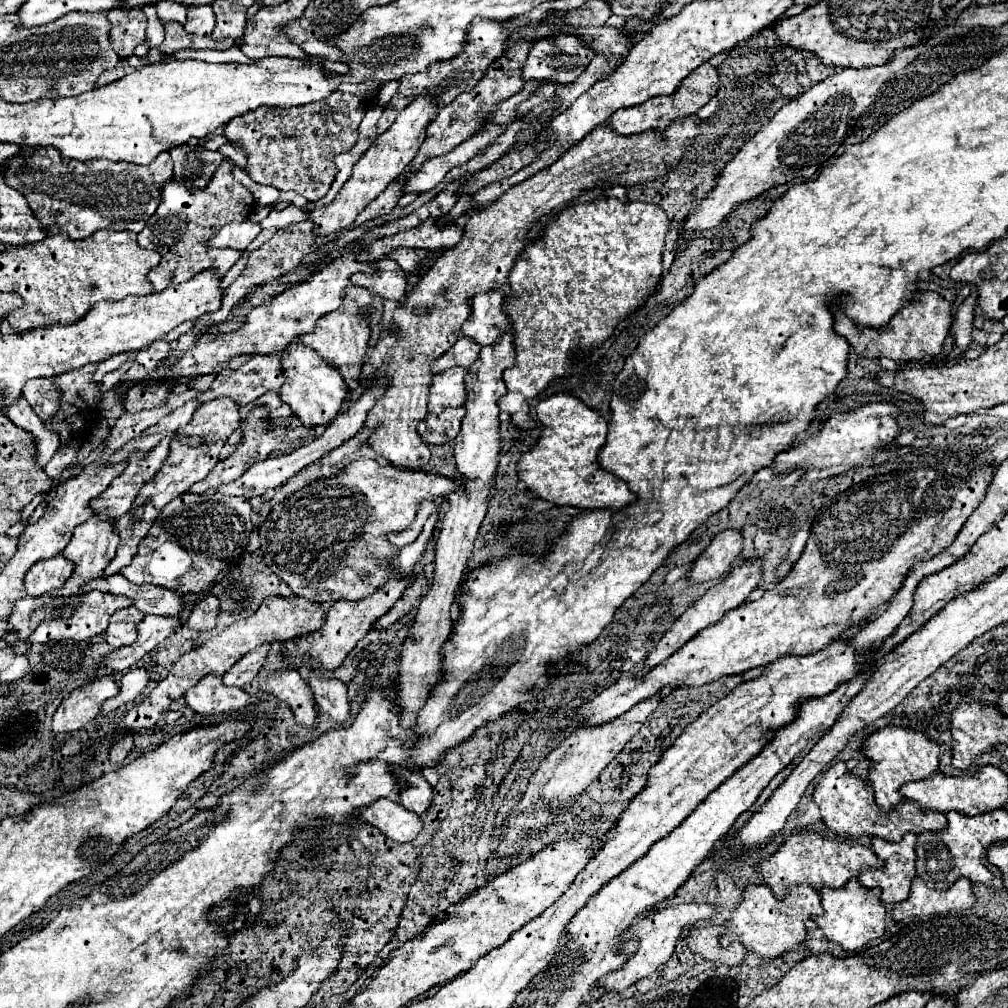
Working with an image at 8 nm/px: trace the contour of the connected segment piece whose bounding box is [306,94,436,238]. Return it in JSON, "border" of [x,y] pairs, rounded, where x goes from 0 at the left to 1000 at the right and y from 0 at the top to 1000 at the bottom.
{"border":[[[421,93],[415,95],[405,107],[401,107],[401,111],[397,111],[393,121],[381,133],[377,133],[369,141],[369,145],[363,149],[363,153],[353,161],[347,179],[339,185],[339,188],[333,192],[333,196],[325,204],[304,208],[306,216],[312,220],[312,234],[333,236],[339,228],[347,228],[353,214],[369,198],[373,198],[373,194],[377,194],[377,190],[381,190],[381,187],[387,181],[391,181],[405,167],[405,163],[413,155],[417,143],[421,141],[423,125],[431,115],[433,115],[433,109],[429,105],[429,99],[427,99],[427,95],[421,95]]]}

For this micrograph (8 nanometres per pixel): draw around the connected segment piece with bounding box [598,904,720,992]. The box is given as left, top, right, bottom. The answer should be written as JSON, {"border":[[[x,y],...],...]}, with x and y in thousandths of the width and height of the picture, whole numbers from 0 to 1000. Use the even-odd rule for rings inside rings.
{"border":[[[671,897],[671,899],[663,899],[659,903],[653,903],[653,905],[645,907],[645,909],[641,909],[639,913],[631,915],[619,929],[635,933],[633,942],[613,962],[603,964],[603,968],[597,968],[597,972],[593,974],[593,978],[597,978],[601,984],[613,984],[613,982],[619,982],[619,980],[627,978],[635,970],[645,968],[655,956],[659,956],[659,954],[665,952],[665,948],[669,946],[669,938],[673,937],[673,931],[675,931],[675,927],[677,927],[679,921],[685,921],[685,919],[692,917],[694,913],[706,911],[712,903],[714,901],[710,897]]]}

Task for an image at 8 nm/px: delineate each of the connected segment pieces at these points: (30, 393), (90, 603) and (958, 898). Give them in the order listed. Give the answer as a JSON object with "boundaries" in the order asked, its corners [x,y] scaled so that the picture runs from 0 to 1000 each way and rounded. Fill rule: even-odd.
{"boundaries":[[[[36,375],[30,377],[24,387],[24,395],[30,399],[32,407],[40,413],[40,417],[50,417],[60,401],[60,389],[52,375]]],[[[91,585],[83,591],[79,591],[79,603],[75,603],[75,607],[71,607],[71,611],[52,611],[50,615],[42,615],[38,619],[38,623],[32,627],[32,631],[28,631],[30,639],[44,639],[44,637],[60,637],[60,635],[89,635],[97,629],[101,629],[107,621],[107,613],[115,607],[121,605],[125,601],[131,601],[133,597],[125,591],[115,591],[115,589],[103,589],[97,585]]],[[[913,871],[905,873],[905,887],[899,895],[889,897],[885,910],[894,914],[903,909],[925,910],[929,908],[951,907],[966,899],[964,875],[960,871],[952,871],[938,885],[923,883]]]]}

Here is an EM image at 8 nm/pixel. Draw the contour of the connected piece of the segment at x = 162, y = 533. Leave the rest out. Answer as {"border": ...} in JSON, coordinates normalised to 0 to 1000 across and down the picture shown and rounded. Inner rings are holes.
{"border":[[[218,488],[212,490],[181,490],[173,494],[169,500],[163,502],[161,508],[157,508],[147,532],[137,540],[137,548],[131,554],[127,562],[119,565],[123,573],[127,573],[133,579],[155,579],[167,585],[177,585],[179,589],[196,589],[202,587],[220,567],[220,563],[236,562],[238,552],[244,548],[246,534],[250,528],[250,504],[244,494],[228,494]],[[188,563],[202,563],[202,575],[177,575],[183,571]]]}

